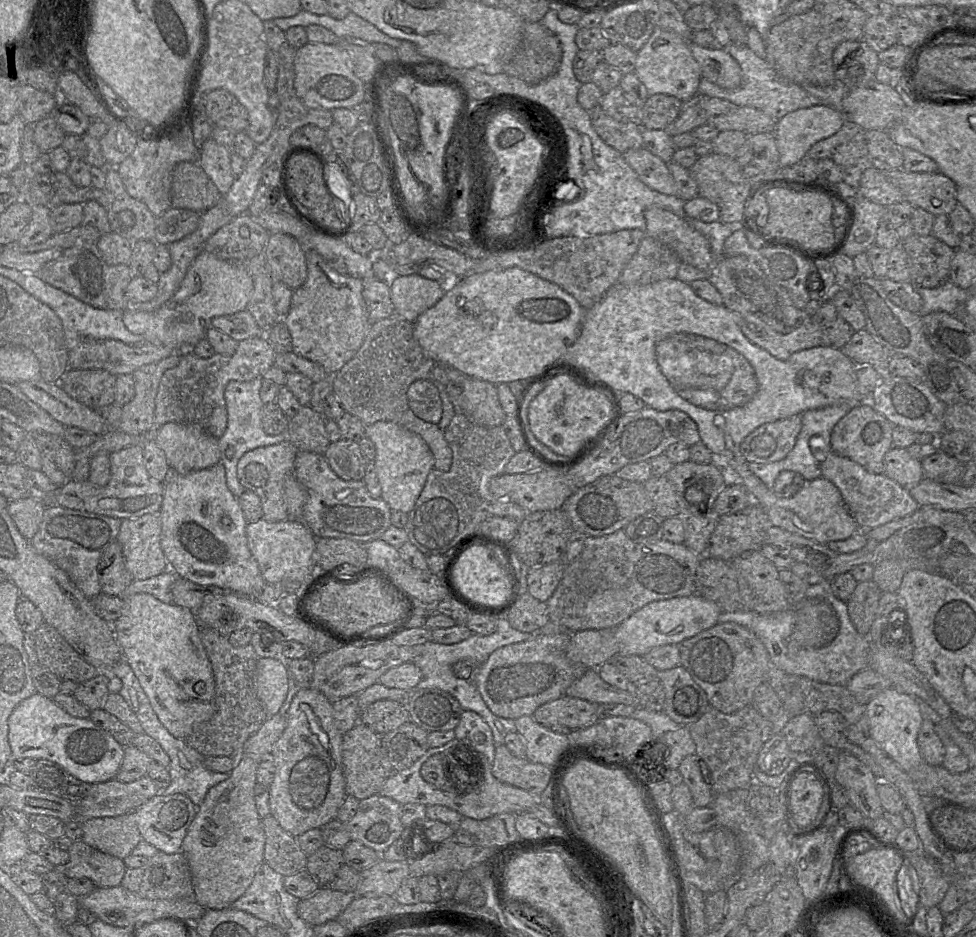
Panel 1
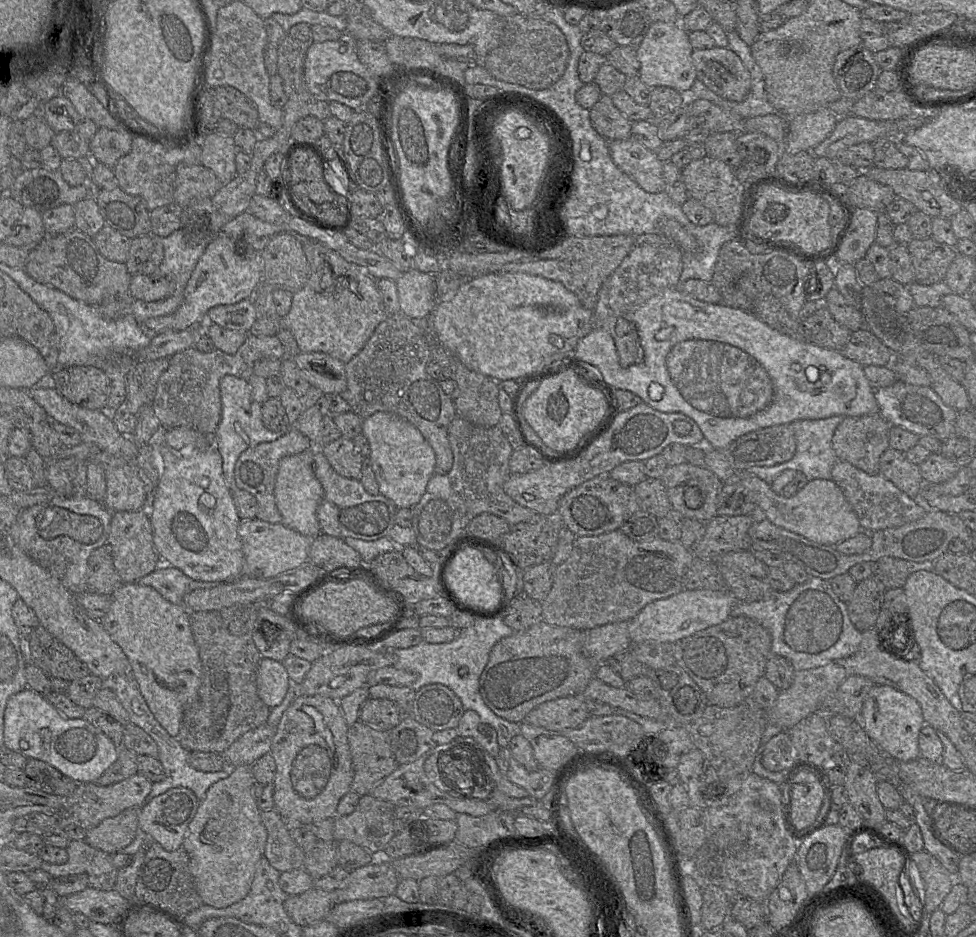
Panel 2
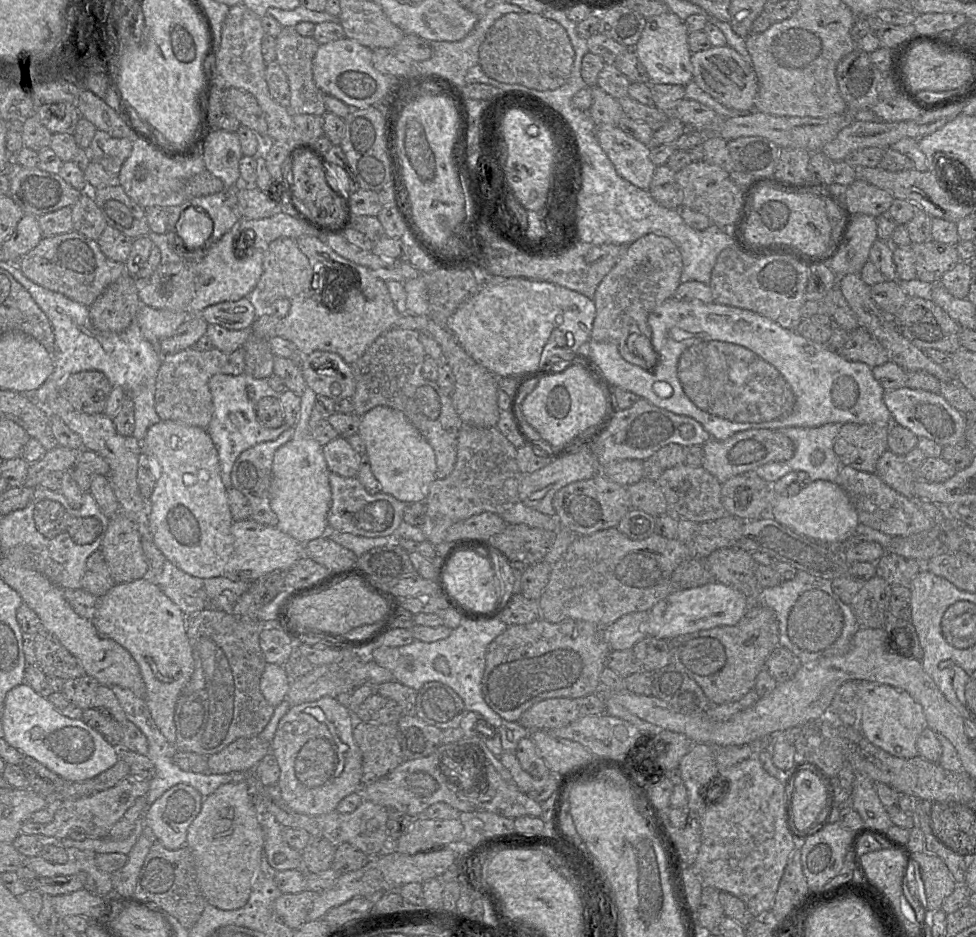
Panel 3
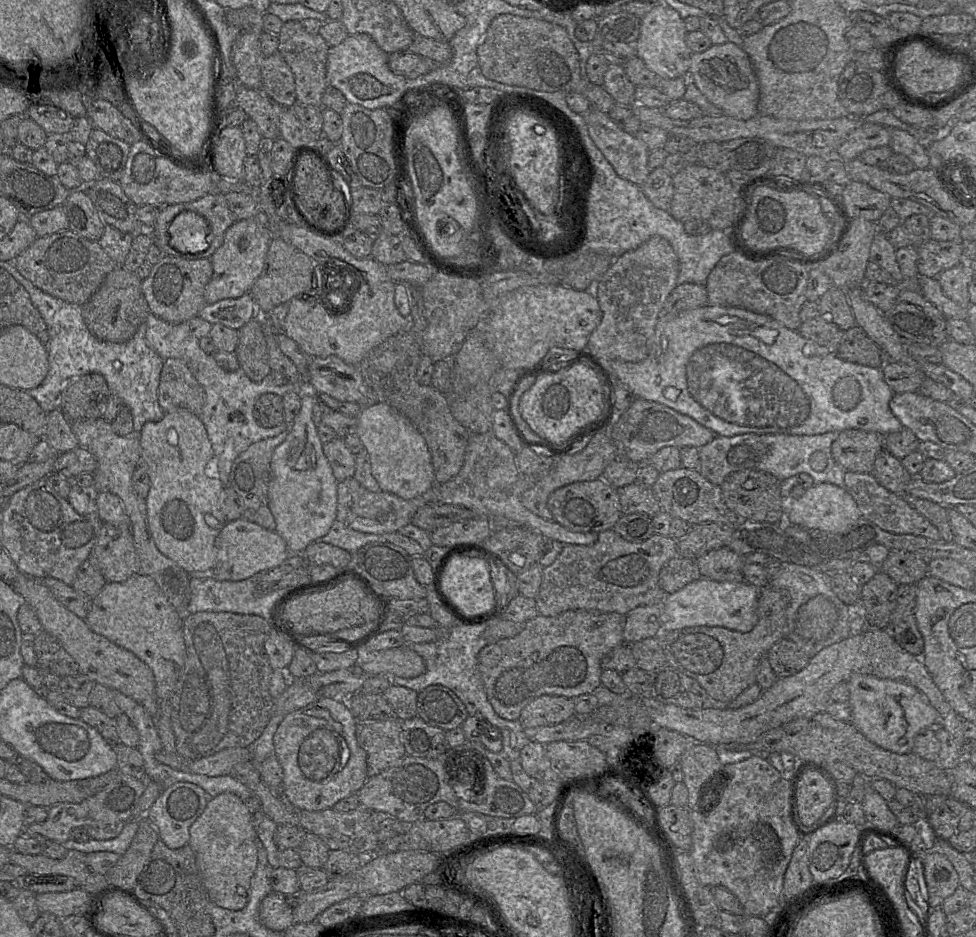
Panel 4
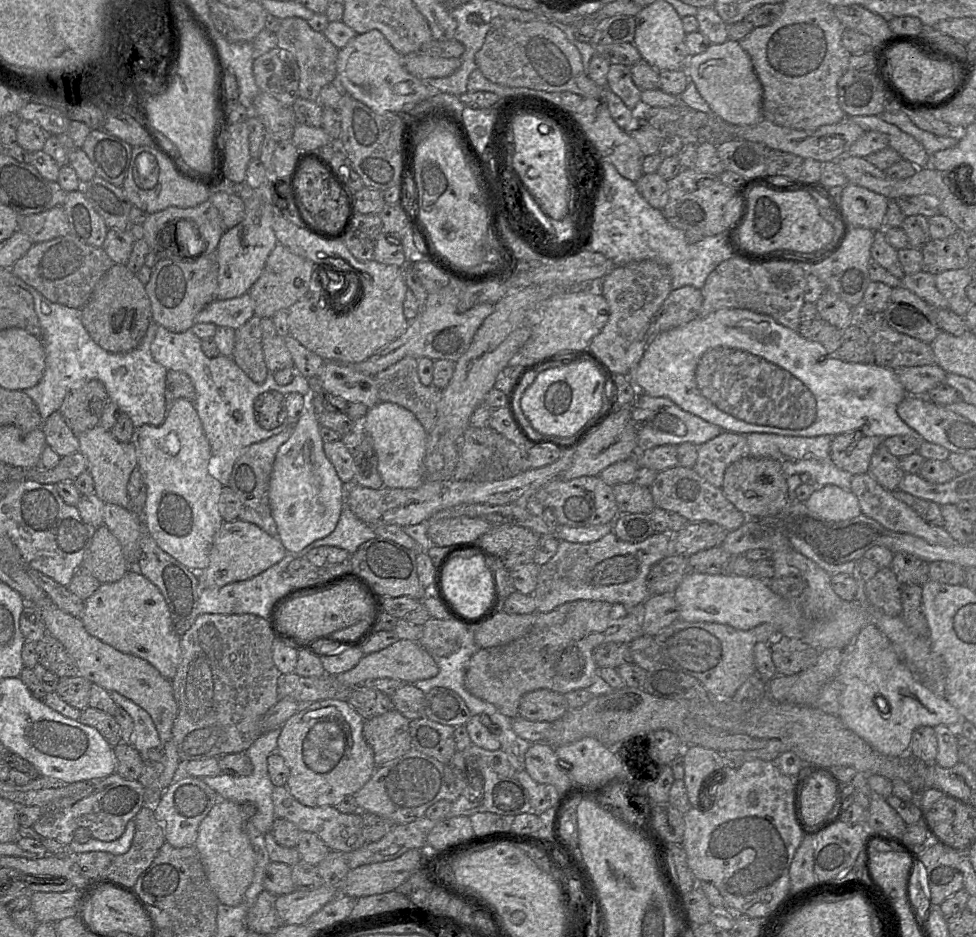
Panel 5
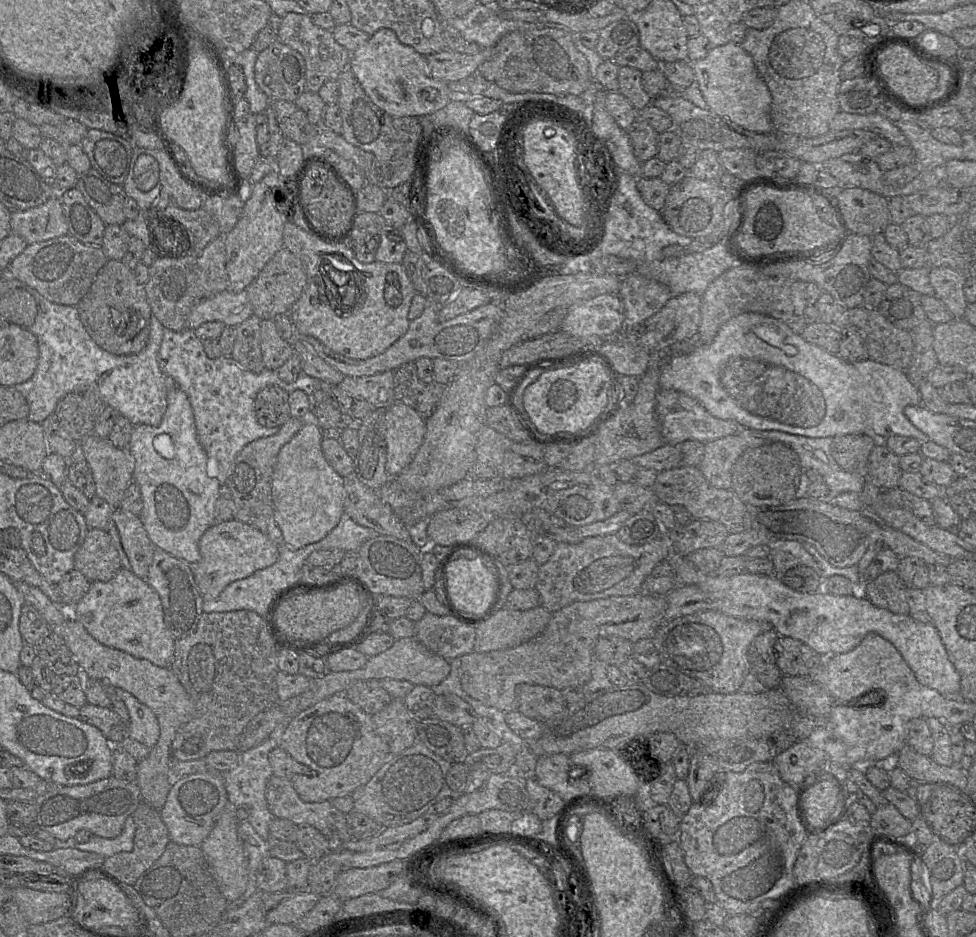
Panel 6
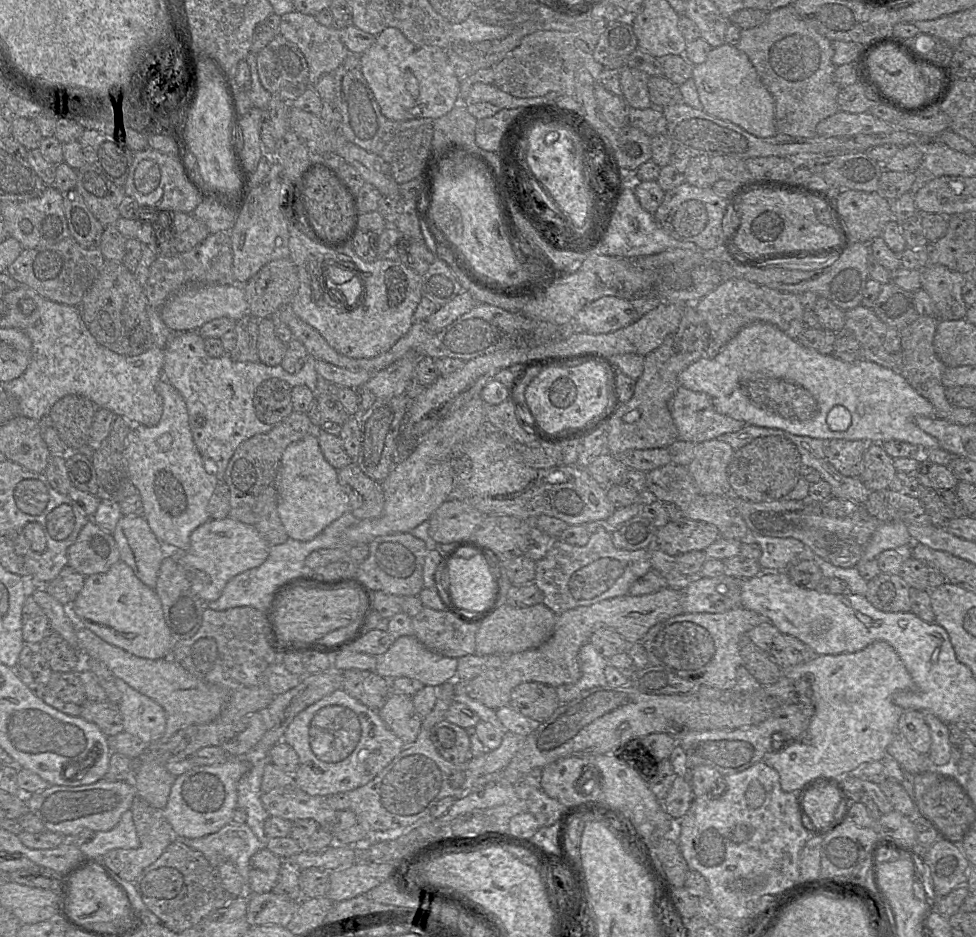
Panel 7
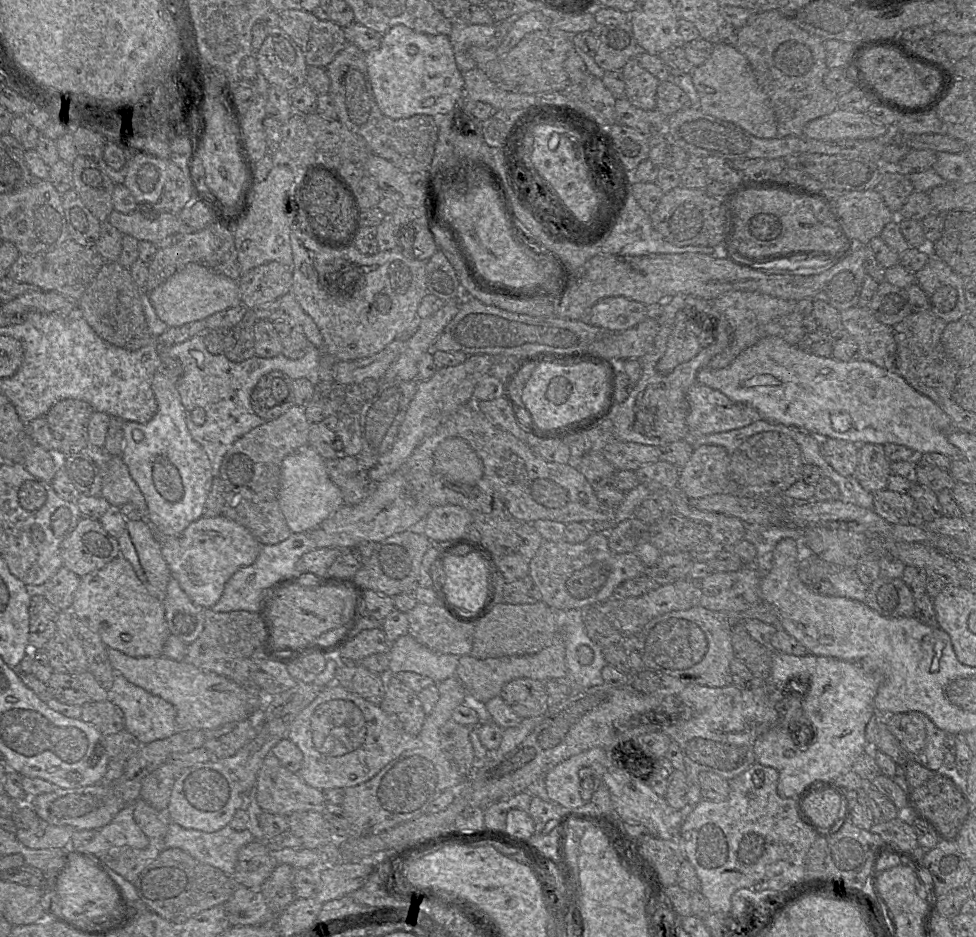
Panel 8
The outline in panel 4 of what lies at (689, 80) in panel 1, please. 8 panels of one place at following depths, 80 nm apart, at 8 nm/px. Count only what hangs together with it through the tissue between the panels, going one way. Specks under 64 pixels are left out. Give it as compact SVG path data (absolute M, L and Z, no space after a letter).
M663 2L656 3L641 18L640 36L634 45L636 55L659 78L673 79L688 77L692 52L686 43L687 33L684 19L678 11Z

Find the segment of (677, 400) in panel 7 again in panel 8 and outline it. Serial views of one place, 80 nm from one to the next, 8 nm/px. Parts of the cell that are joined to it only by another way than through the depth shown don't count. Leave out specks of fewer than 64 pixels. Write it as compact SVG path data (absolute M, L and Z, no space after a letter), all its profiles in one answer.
M697 382L688 389L687 401L688 439L742 428L760 419L755 409Z

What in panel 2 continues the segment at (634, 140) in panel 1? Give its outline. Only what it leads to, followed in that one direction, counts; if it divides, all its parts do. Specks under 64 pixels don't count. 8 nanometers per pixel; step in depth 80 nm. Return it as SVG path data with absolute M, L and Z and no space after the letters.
M601 95L590 109L595 130L607 141L630 138L632 122L613 104L611 96Z

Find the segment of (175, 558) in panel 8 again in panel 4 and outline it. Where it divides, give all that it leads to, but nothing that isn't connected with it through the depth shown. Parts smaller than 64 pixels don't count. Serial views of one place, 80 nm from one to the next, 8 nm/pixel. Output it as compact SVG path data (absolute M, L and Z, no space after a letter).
M239 518L225 524L217 538L218 562L210 574L221 581L246 580L260 572L280 566L290 555L285 540L276 531Z

